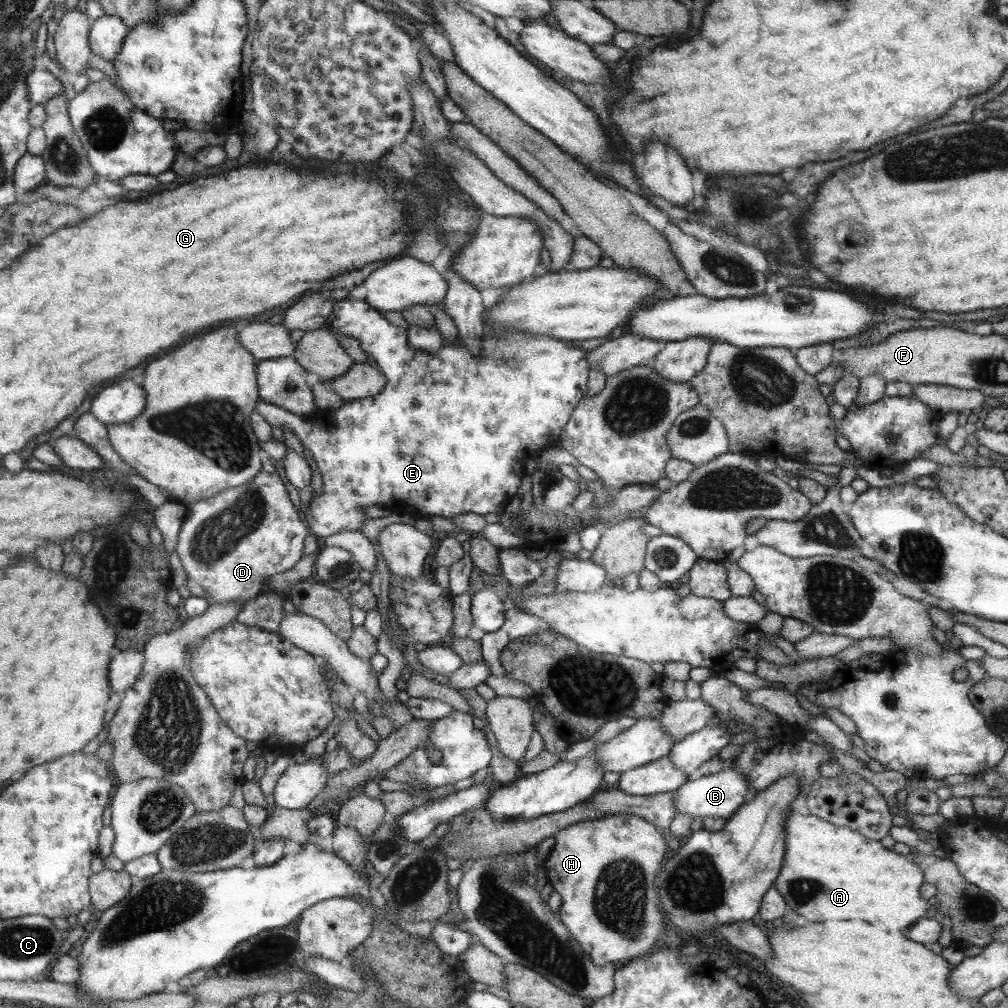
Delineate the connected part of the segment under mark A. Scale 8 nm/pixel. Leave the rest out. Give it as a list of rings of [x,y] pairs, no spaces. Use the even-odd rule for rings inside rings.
[[[791,811],[785,820],[786,854],[773,886],[785,898],[786,909],[795,910],[796,914],[807,918],[805,922],[865,922],[879,932],[895,932],[895,936],[902,936],[903,930],[921,919],[930,908],[929,901],[919,898],[919,886],[924,882],[924,874],[911,858],[885,850],[878,840],[867,839],[850,828],[835,826],[815,815],[803,816]]]

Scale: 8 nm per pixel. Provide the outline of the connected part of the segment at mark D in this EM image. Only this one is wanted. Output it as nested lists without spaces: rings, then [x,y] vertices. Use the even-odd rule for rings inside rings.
[[[259,472],[245,484],[226,488],[210,499],[186,504],[175,550],[187,580],[202,586],[207,606],[253,599],[266,590],[265,578],[289,570],[303,556],[303,538],[307,536],[307,528],[299,520],[299,515],[287,498],[285,486],[278,474],[267,472]]]

